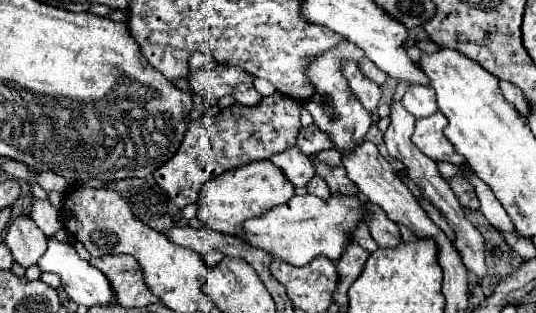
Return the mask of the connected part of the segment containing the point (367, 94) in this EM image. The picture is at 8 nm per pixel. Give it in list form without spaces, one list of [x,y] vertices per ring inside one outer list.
[[[357,63],[343,65],[343,73],[349,79],[349,87],[355,91],[355,97],[361,101],[361,105],[369,113],[373,113],[377,109],[377,105],[379,105],[381,89],[373,81],[367,81],[367,77],[363,77],[363,73],[359,73]]]

